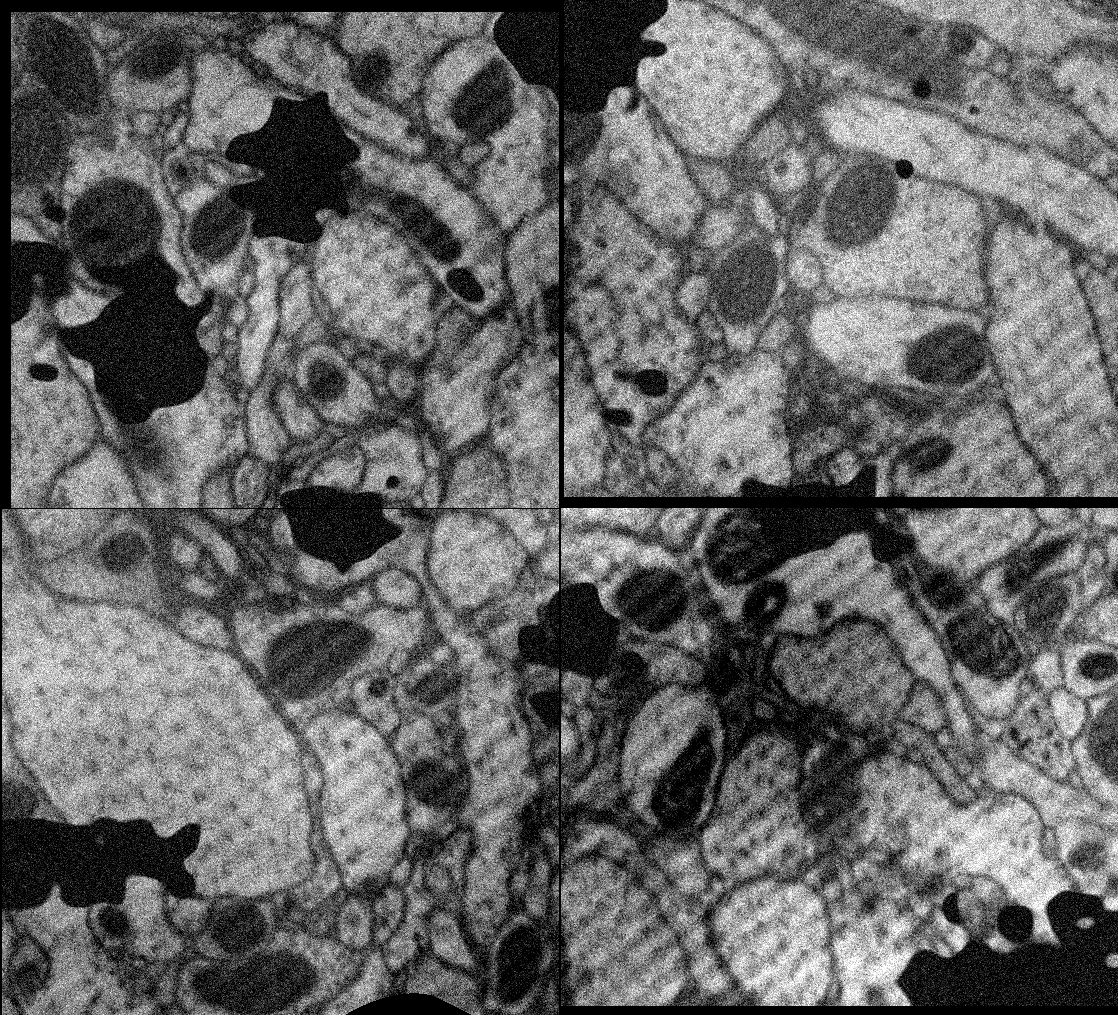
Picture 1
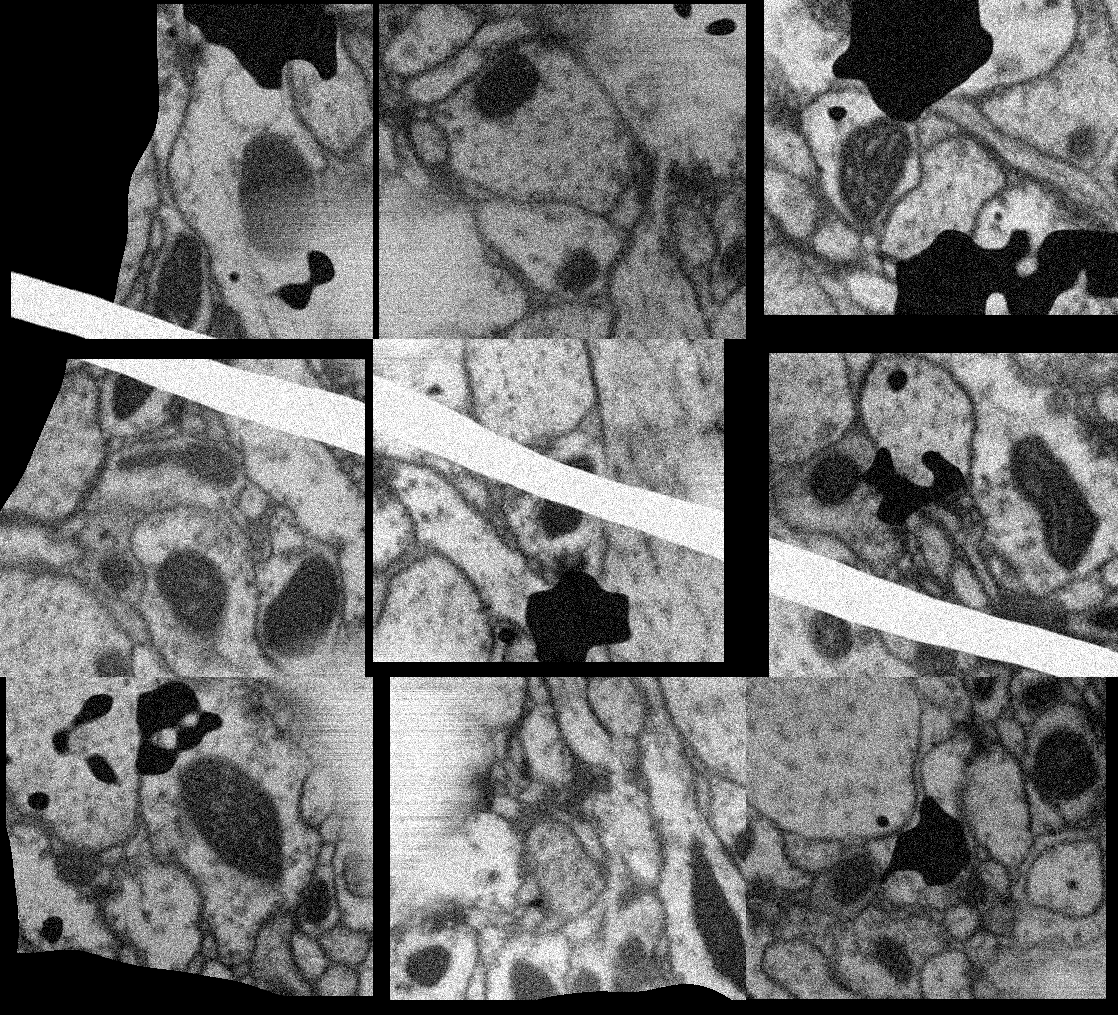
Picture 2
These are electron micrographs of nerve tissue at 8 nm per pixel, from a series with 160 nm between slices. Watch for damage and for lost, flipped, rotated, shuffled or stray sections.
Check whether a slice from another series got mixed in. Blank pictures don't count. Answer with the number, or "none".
none

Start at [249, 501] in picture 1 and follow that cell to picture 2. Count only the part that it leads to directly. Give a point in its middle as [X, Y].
[316, 802]

